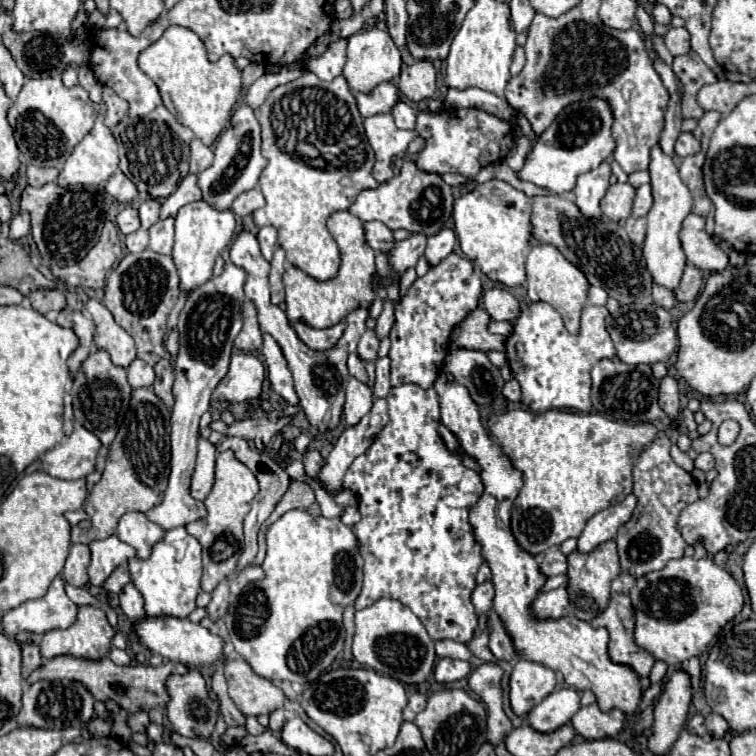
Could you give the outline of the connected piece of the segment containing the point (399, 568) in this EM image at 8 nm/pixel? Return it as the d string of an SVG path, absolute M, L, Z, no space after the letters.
M417 384L391 388L387 396L389 422L377 434L365 454L353 462L345 474L343 486L359 498L359 548L365 560L363 588L355 600L355 608L367 608L379 598L395 598L409 606L433 640L455 640L467 644L477 630L477 614L471 594L477 586L475 574L483 564L481 544L475 540L469 524L469 510L483 492L483 482L475 470L463 466L457 452L449 452L439 436L439 402L433 388L423 390Z

